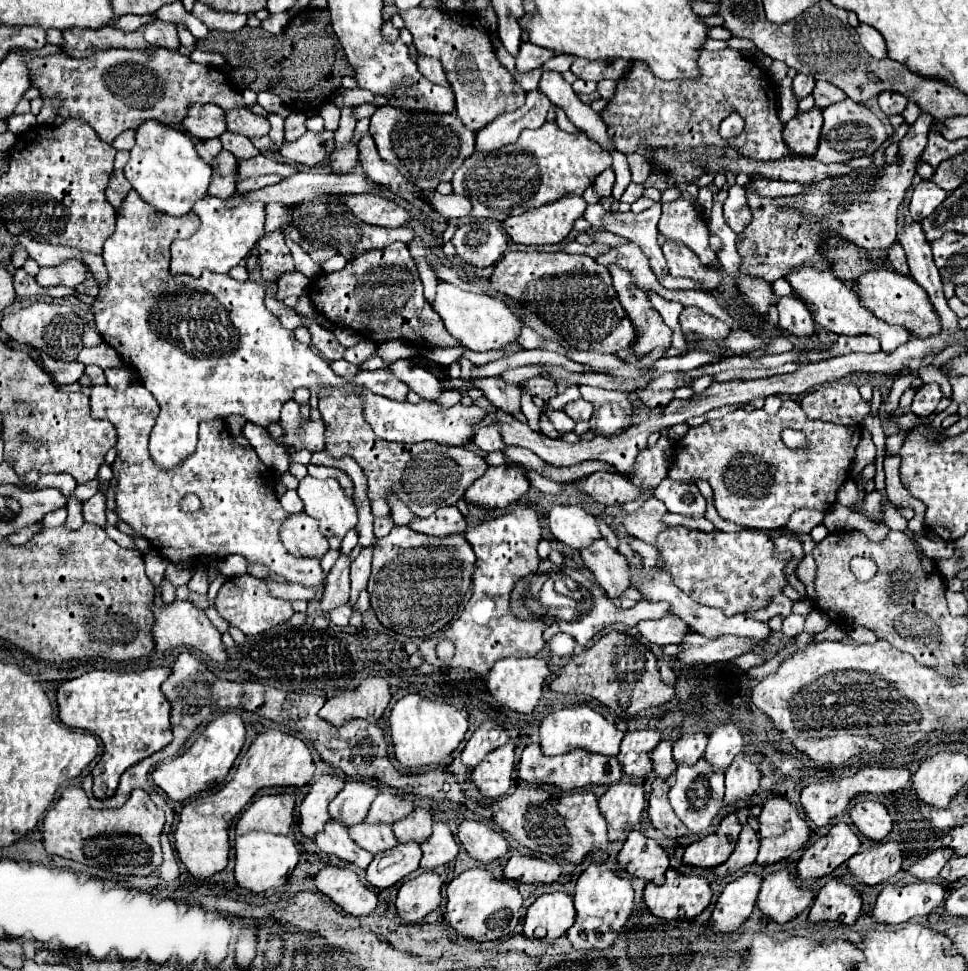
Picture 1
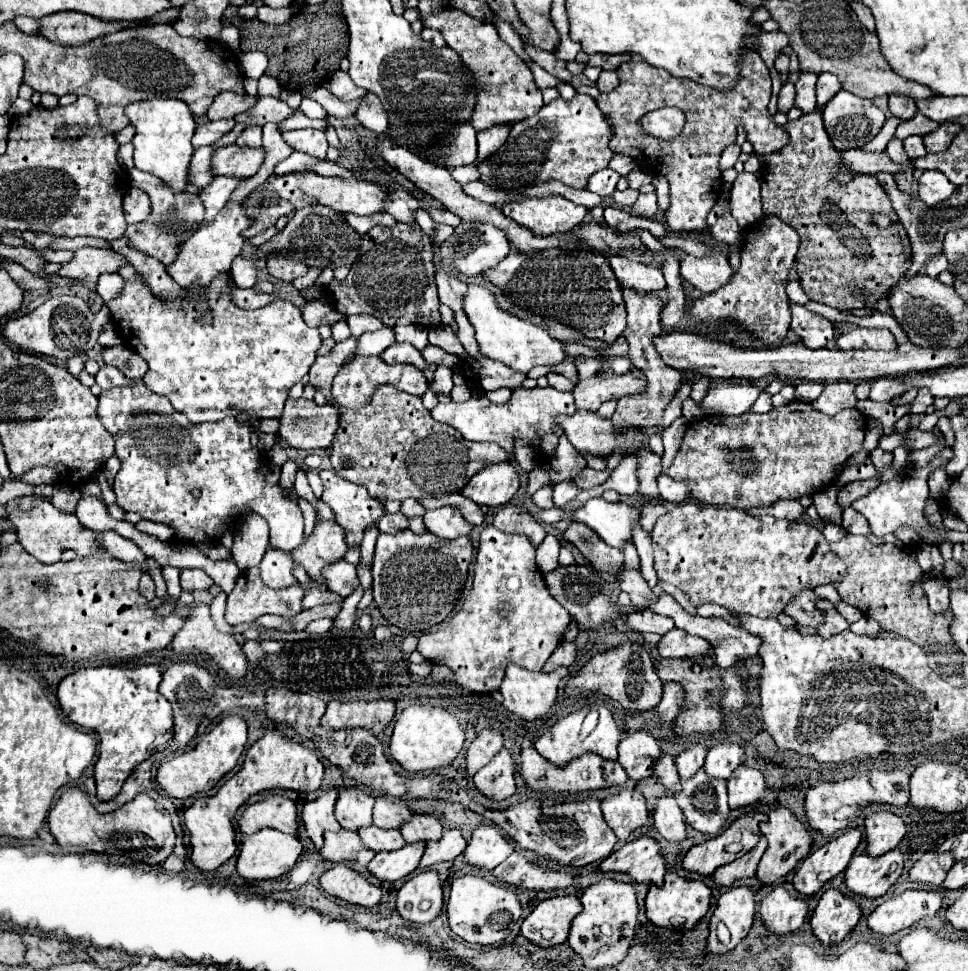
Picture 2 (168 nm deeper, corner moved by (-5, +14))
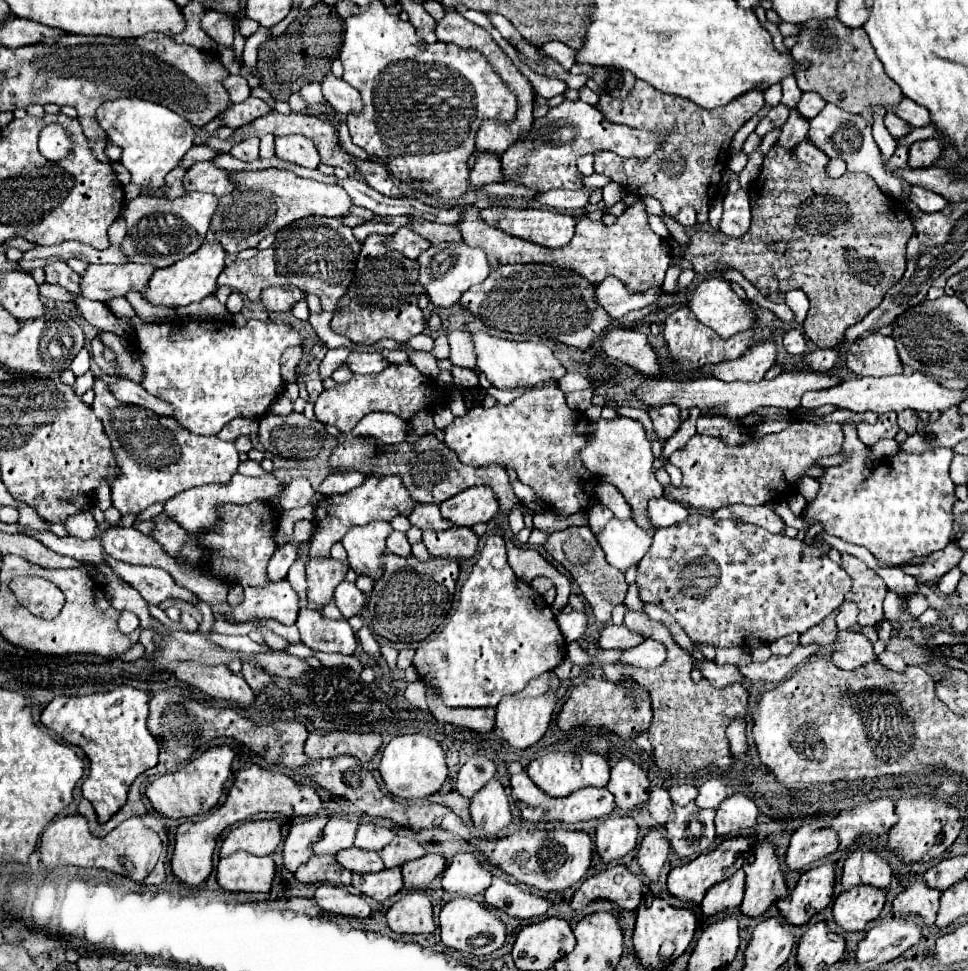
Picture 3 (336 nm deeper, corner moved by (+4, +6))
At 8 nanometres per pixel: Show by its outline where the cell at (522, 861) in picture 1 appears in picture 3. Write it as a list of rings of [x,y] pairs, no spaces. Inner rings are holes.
[[[493,876],[491,886],[485,890],[485,902],[495,908],[505,910],[509,916],[519,918],[519,920],[541,916],[553,906],[549,898],[521,890],[517,884],[511,884],[497,876]]]

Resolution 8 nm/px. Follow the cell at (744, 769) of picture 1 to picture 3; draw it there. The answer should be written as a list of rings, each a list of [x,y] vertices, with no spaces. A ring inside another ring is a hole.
[[[733,794],[725,798],[719,804],[717,816],[715,816],[717,836],[735,836],[739,830],[753,826],[757,820],[757,814],[759,810],[753,798],[745,794]]]

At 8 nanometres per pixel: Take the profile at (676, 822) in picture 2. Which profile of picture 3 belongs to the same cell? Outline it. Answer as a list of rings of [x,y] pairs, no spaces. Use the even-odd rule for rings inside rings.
[[[651,828],[641,842],[639,856],[637,856],[641,870],[649,876],[649,880],[655,882],[659,878],[661,866],[665,864],[669,852],[671,852],[671,846],[667,844],[667,838],[663,836],[661,828]]]

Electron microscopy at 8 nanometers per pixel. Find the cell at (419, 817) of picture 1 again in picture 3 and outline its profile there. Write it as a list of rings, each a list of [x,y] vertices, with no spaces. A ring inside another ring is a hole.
[[[397,834],[395,840],[391,844],[387,844],[387,848],[381,850],[381,858],[385,862],[385,868],[393,868],[393,866],[401,866],[409,860],[421,858],[425,856],[425,848],[421,842],[417,842],[413,836],[409,834]]]

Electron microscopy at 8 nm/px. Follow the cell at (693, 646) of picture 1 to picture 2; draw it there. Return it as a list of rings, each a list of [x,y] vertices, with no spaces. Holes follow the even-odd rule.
[[[674,628],[662,636],[656,650],[662,658],[692,658],[708,654],[712,650],[712,644]]]

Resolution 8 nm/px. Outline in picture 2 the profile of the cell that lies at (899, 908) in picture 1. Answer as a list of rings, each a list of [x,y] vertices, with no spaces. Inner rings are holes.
[[[906,890],[900,896],[888,898],[868,916],[868,928],[872,932],[890,936],[904,928],[914,926],[922,918],[934,916],[940,910],[942,892],[928,890]]]

